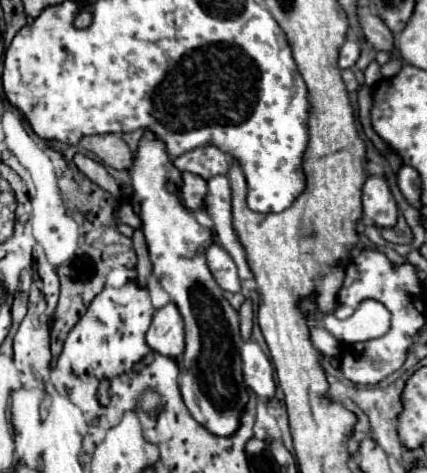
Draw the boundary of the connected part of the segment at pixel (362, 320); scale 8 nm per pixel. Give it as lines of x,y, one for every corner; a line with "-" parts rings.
367,298
347,320
337,320
333,312
323,314
323,326
339,342
365,342
387,334
390,328
391,314
379,300

